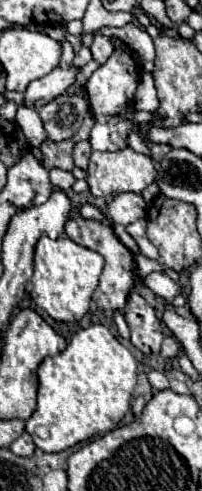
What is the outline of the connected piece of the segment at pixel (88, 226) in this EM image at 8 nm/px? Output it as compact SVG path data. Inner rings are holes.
M81 216L69 218L65 222L65 232L73 242L95 250L105 258L105 266L103 266L103 272L101 272L101 278L99 278L99 286L97 286L97 290L93 294L95 304L99 308L103 308L109 316L111 316L113 310L123 312L123 304L127 302L127 296L129 296L129 292L131 292L131 288L133 288L133 284L137 280L137 268L135 268L133 254L119 242L113 228L101 224L99 220L87 220L87 218L81 218Z

